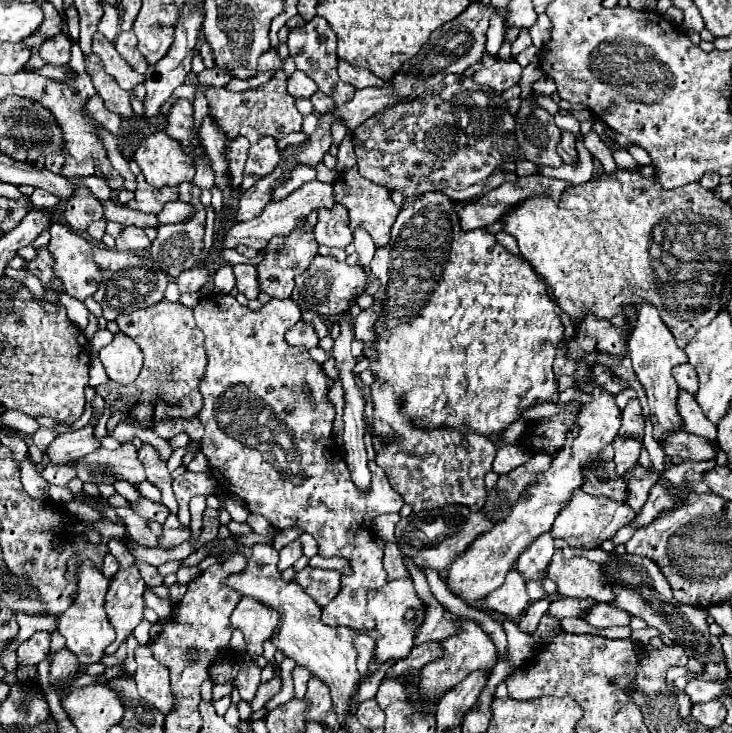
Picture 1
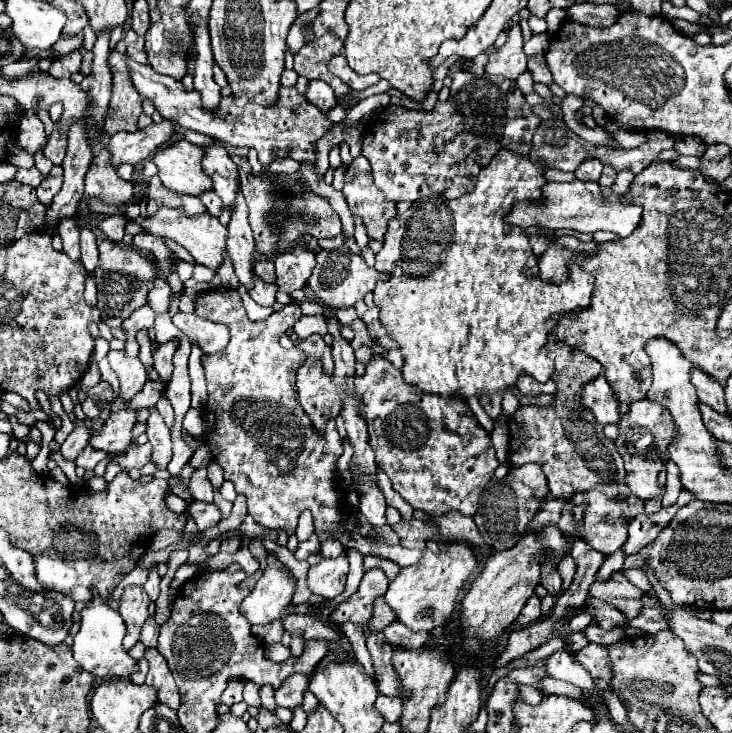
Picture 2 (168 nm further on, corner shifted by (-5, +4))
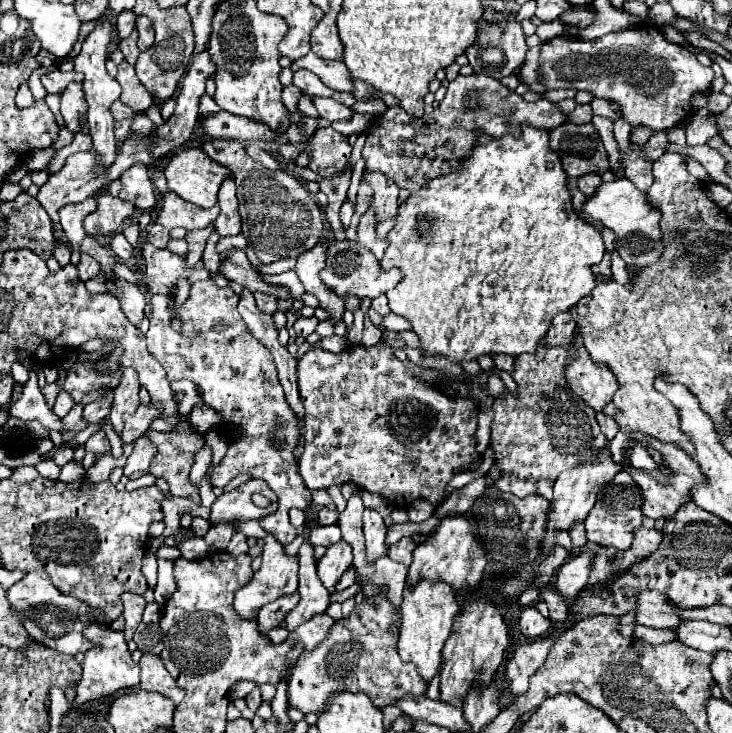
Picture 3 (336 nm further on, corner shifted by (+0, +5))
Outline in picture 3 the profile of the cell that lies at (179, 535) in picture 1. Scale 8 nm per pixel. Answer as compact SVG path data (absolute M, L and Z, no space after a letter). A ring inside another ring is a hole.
M253 479L245 485L239 485L235 491L231 493L223 493L211 507L211 521L213 523L225 523L225 521L245 521L245 519L261 519L265 511L265 517L277 511L277 495L275 491L261 479ZM253 493L261 493L263 497L269 499L269 505L257 507L251 501Z

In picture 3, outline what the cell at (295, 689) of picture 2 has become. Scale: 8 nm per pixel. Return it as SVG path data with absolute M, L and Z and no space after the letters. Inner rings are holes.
M387 587L371 599L363 599L349 617L335 621L327 637L313 651L305 651L303 657L299 657L289 677L291 707L303 713L323 713L333 693L361 691L371 697L373 705L381 711L407 695L425 695L425 679L417 673L415 665L403 663L397 655L399 629L401 617L387 599Z

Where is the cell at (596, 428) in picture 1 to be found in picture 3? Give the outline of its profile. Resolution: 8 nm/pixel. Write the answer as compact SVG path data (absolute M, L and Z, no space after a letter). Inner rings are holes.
M575 333L567 351L569 357L565 363L565 377L571 391L583 397L583 401L587 401L587 405L591 405L595 411L603 411L619 387L617 377L609 367L603 367L589 357L579 333Z

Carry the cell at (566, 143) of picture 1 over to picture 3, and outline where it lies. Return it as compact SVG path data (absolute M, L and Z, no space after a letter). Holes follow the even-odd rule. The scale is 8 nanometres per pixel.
M587 173L587 175L583 175L583 177L577 179L577 187L579 187L579 191L585 197L591 197L599 189L599 185L601 185L601 177L595 175L595 173Z

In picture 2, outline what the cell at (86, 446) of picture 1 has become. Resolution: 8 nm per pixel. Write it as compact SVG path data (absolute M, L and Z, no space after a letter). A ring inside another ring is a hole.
M132 408L112 414L98 432L90 432L90 446L106 450L110 454L122 452L132 442L132 426L136 424L136 412Z

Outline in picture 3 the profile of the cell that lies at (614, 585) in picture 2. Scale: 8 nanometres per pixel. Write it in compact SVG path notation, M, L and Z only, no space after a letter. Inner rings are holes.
M657 591L641 593L637 597L635 613L637 613L637 623L653 629L677 631L679 625L685 621L677 615L677 605Z

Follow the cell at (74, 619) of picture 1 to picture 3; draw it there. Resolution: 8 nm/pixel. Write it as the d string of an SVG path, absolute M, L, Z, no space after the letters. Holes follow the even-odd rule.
M89 625L85 631L85 637L95 641L97 647L85 653L83 675L81 675L81 681L77 683L77 699L75 699L77 703L111 697L121 689L131 689L139 685L139 667L133 663L121 631L113 631L109 627L99 627L99 625Z

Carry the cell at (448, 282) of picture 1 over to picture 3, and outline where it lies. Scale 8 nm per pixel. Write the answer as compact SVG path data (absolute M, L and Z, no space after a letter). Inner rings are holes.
M529 125L521 127L521 137L517 139L513 135L503 135L497 139L479 131L475 137L475 147L471 149L469 155L461 159L459 167L455 167L449 175L441 175L429 181L423 189L409 195L409 199L399 207L397 225L387 235L387 239L389 239L389 247L385 257L381 259L381 265L395 265L403 273L401 283L387 293L391 311L411 321L413 331L421 339L423 353L443 355L455 363L461 363L465 359L477 359L479 355L487 355L487 353L507 353L513 357L521 353L535 353L537 341L545 337L551 319L561 311L569 311L577 305L581 297L591 293L591 289L595 287L595 275L591 267L597 265L605 253L601 233L593 225L585 223L581 217L575 217L575 211L571 207L571 193L567 187L567 173L563 171L559 155L549 147L549 131L535 129Z

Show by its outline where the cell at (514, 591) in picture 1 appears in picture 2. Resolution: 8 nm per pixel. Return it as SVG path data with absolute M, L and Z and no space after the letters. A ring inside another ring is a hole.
M532 594L532 596L528 598L528 602L524 604L522 612L518 614L516 622L522 624L522 626L526 626L526 624L532 624L532 622L540 620L540 616L542 616L542 610L540 610L540 598L538 598L536 594Z

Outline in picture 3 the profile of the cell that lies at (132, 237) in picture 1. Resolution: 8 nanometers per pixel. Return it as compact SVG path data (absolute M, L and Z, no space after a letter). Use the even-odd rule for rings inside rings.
M151 243L143 245L141 255L145 259L145 285L149 287L151 293L175 295L175 285L181 277L188 277L191 283L209 278L209 273L205 268L188 269L183 257L167 249L157 249Z

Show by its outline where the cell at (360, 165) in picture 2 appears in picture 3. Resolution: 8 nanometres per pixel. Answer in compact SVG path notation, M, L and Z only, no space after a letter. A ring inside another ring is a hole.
M365 173L365 179L375 191L371 207L377 211L377 221L395 219L399 207L399 187L395 185L395 181L385 177L383 173Z

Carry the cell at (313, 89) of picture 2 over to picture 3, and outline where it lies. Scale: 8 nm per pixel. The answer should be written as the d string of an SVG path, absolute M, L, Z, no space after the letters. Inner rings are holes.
M313 97L313 105L317 107L319 115L329 121L347 121L353 117L353 109L337 103L337 101L331 101L327 97Z

